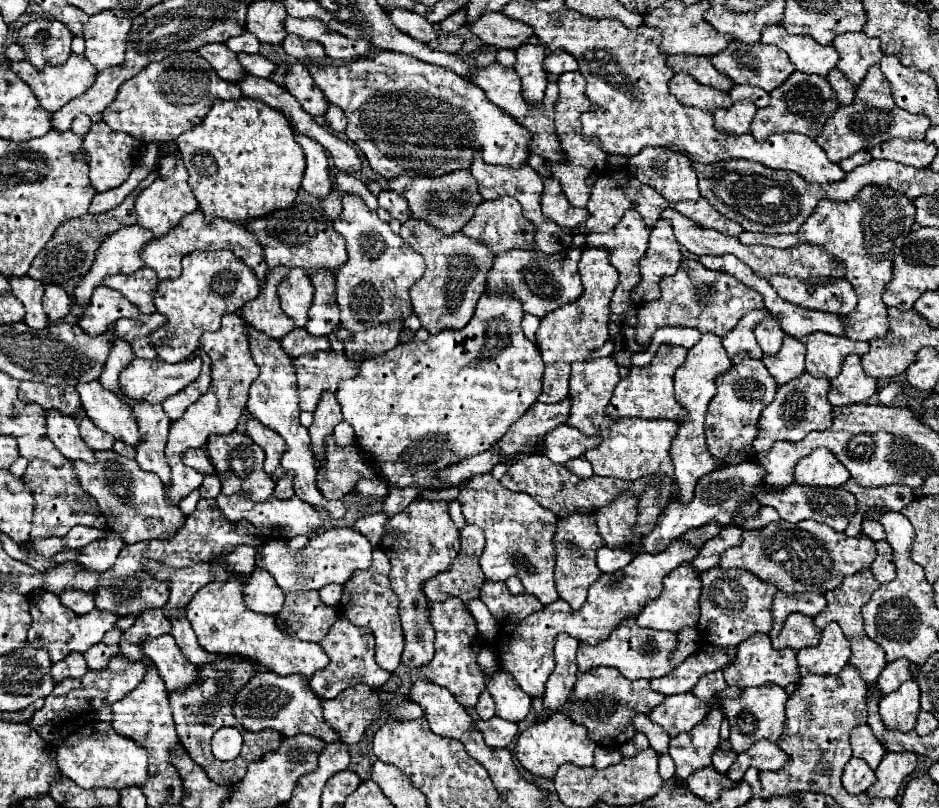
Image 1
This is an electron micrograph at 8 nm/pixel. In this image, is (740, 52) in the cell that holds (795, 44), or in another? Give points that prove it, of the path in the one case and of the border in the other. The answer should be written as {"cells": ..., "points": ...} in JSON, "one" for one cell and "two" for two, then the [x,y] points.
{"cells":"two","points":[[761,42],[776,45],[776,47],[785,51],[795,70]]}

